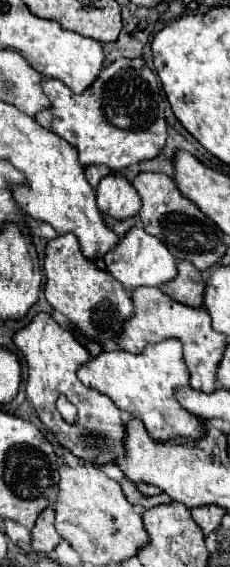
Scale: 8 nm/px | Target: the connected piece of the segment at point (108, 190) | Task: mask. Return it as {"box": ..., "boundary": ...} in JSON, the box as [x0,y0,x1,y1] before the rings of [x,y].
{"box":[97,173,141,219],"boundary":[[[109,173],[97,187],[97,205],[109,217],[129,219],[139,213],[141,197],[123,175]]]}

